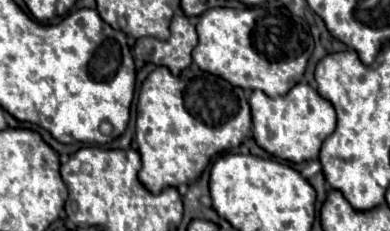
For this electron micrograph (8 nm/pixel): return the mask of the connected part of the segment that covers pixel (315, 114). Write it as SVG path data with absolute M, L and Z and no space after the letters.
M298 83L286 95L274 99L262 91L252 91L250 107L256 143L270 155L290 163L318 159L322 141L336 129L336 111L332 103L320 97L320 93L308 83Z

